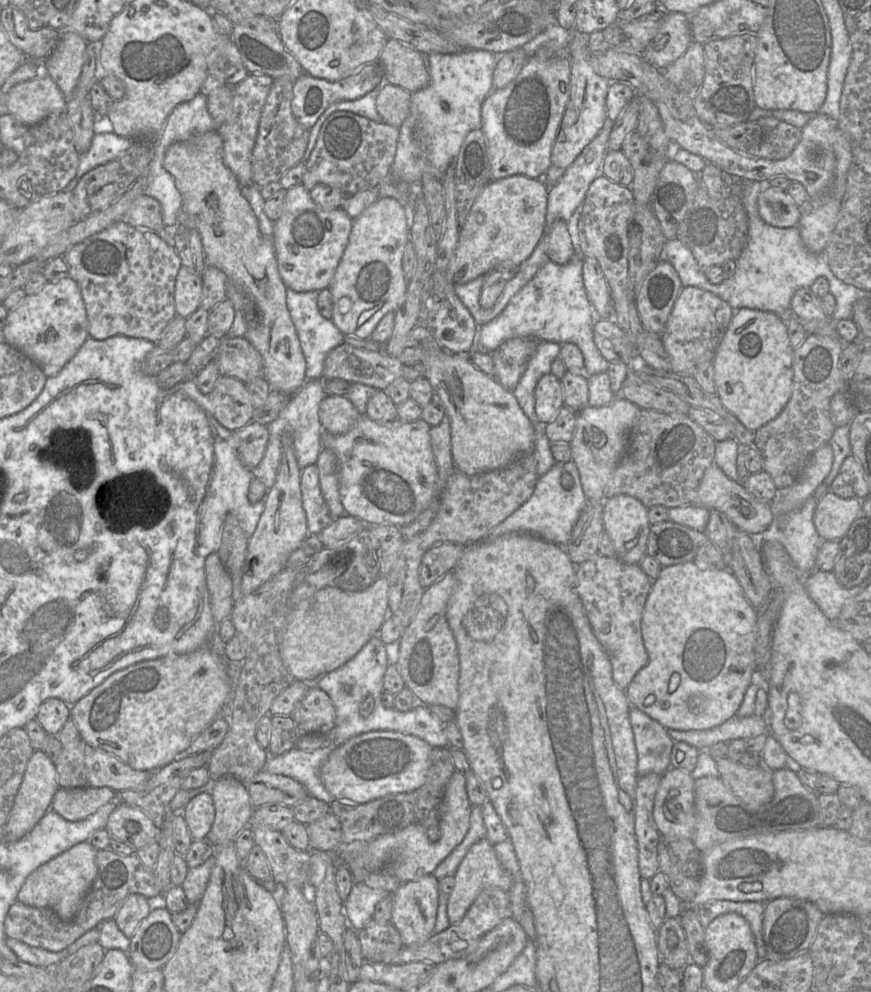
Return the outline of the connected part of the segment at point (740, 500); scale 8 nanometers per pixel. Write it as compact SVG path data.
M715 463L704 472L696 489L694 505L724 513L736 528L754 536L757 540L763 540L763 532L773 526L776 521L770 502L755 498L745 489L742 482L731 480Z

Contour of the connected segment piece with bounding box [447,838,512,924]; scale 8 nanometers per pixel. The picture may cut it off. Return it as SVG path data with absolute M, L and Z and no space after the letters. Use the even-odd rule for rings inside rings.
M485 838L473 844L454 874L455 885L448 896L447 914L450 924L456 924L466 914L479 893L489 887L508 892L512 885L511 875L499 862L493 845Z

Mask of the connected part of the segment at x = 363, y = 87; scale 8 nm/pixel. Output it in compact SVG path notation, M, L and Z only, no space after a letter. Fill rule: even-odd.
M378 61L362 66L354 74L340 81L328 81L303 74L293 83L292 114L301 126L309 130L328 106L337 101L359 99L371 92L383 80L383 68Z

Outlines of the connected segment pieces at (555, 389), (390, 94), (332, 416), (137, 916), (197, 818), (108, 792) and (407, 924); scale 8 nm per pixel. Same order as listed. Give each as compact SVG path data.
M551 372L544 375L535 388L535 412L542 424L551 422L564 406L561 380Z
M384 84L376 98L376 109L383 122L399 129L410 113L411 98L407 90Z
M326 396L319 405L321 425L324 431L333 435L348 432L360 415L345 396Z
M137 893L130 894L125 898L114 920L127 938L132 938L139 923L150 913L150 899Z
M209 791L190 800L183 810L183 816L193 840L206 840L215 819L215 806Z
M59 788L52 800L51 809L64 819L81 821L102 806L115 801L118 793L110 788Z
M433 874L402 883L392 894L393 910L391 922L400 933L403 946L423 943L434 934L439 895L439 880Z

